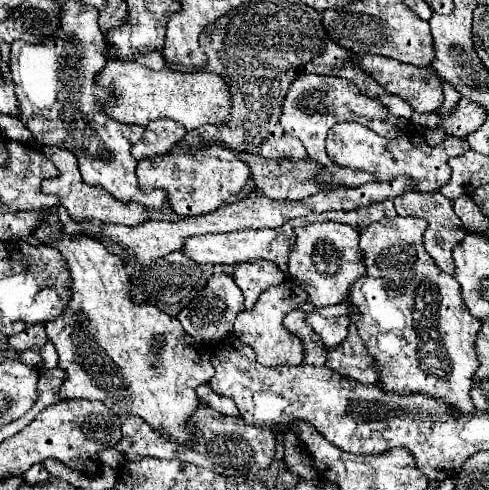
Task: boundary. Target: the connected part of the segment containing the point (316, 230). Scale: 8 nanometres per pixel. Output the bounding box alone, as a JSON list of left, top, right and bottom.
[288,223,366,307]

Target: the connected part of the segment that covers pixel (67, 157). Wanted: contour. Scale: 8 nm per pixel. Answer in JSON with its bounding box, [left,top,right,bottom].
[42,147,150,227]

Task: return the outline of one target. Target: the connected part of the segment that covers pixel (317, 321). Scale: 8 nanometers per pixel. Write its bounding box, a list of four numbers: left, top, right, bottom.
[308,313,350,347]

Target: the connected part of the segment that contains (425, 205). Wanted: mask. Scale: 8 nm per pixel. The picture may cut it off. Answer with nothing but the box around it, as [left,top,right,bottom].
[394,191,466,273]

